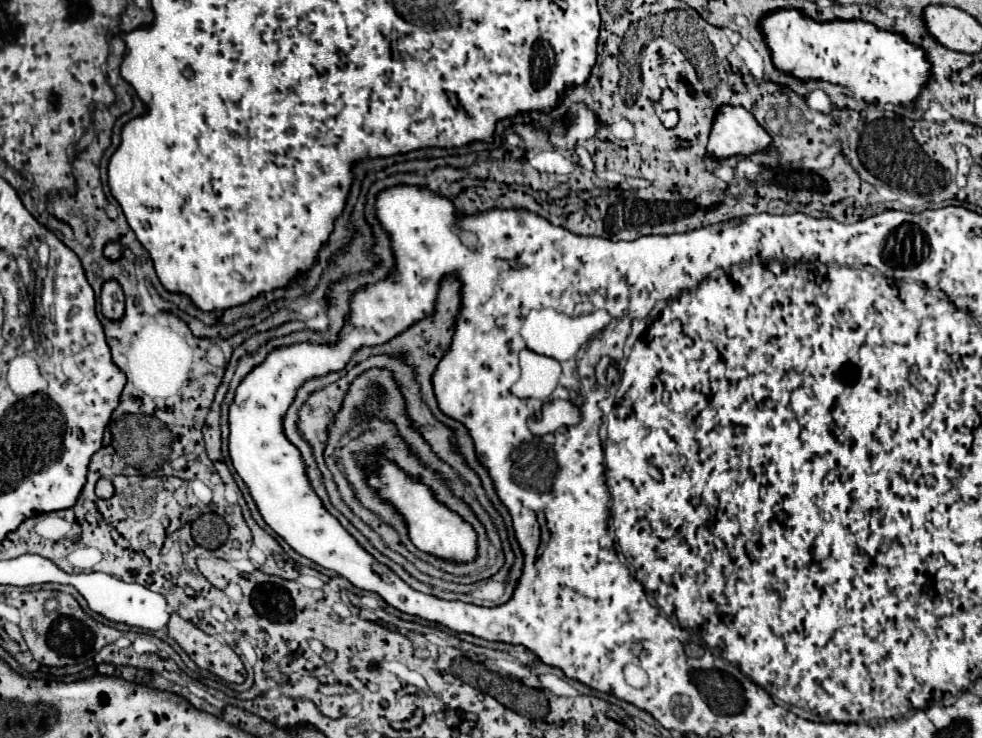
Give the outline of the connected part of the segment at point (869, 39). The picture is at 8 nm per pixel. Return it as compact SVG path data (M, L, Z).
M776 9L774 13L766 13L766 17L760 17L758 29L762 29L762 37L766 41L766 47L770 49L772 63L776 69L798 77L800 81L818 79L828 81L832 85L842 87L846 93L854 95L856 99L864 99L870 105L876 103L892 103L892 105L908 105L912 107L922 89L928 85L928 79L932 77L932 63L920 45L910 43L902 33L892 33L878 29L876 25L868 21L814 21L806 17L800 9Z

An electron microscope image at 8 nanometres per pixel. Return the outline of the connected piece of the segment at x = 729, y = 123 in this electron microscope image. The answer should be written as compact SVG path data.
M732 105L720 107L720 111L714 119L710 141L708 141L708 153L716 161L728 159L728 157L734 157L734 155L748 157L752 153L764 153L764 151L770 149L770 145L772 145L772 137L756 123L752 113L748 113L744 107L732 107Z

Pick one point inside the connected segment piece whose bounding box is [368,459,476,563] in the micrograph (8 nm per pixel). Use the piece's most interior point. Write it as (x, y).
(434, 529)

